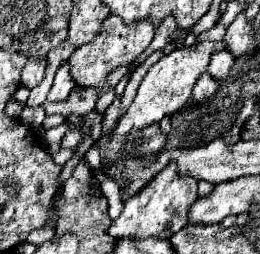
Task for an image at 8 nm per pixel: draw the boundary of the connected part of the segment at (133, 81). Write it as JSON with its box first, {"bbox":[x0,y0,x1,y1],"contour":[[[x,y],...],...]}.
{"bbox":[121,50,164,116],"contour":[[[158,50],[151,54],[142,64],[138,65],[135,68],[121,98],[121,116],[125,114],[125,112],[131,105],[131,102],[134,100],[137,89],[143,77],[148,72],[148,69],[153,64],[158,62],[163,57],[163,55],[164,53],[162,52],[162,50]]]}

